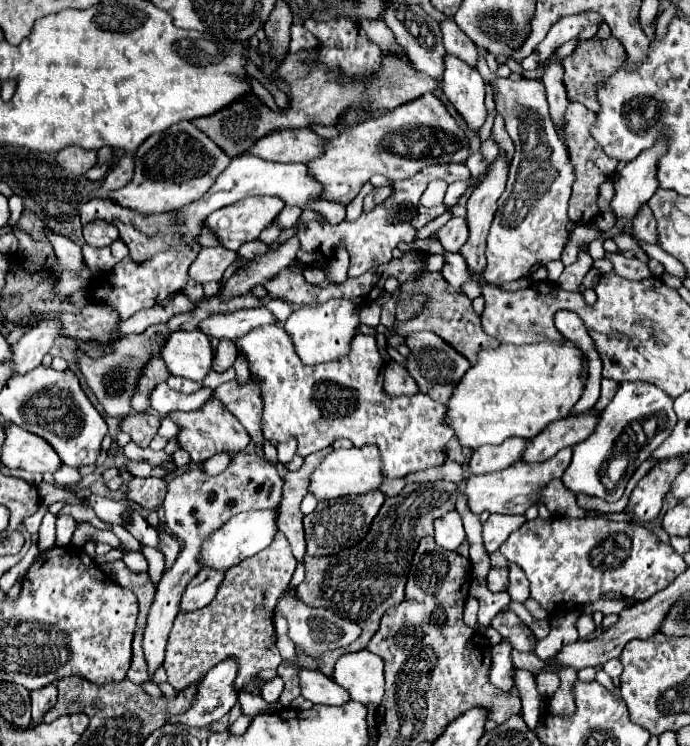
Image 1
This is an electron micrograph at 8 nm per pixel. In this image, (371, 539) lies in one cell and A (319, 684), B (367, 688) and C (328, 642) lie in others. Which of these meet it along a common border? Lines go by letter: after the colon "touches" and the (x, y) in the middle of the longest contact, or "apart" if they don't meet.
A: touches (320, 671)
B: touches (343, 655)
C: touches (339, 614)

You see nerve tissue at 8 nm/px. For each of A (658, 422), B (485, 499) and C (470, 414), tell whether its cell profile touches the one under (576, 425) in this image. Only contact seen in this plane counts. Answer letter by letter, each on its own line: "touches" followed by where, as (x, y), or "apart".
A: touches (589, 435)
B: touches (545, 459)
C: touches (547, 425)

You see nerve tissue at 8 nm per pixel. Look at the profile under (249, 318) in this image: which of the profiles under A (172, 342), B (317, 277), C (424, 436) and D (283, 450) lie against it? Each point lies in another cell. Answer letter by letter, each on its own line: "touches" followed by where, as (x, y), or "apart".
A: touches (203, 333)
B: apart
C: touches (254, 328)
D: apart

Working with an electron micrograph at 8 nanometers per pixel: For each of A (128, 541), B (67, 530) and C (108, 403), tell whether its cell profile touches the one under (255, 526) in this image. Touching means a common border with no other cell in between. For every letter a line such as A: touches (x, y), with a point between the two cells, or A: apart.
A: apart
B: apart
C: apart

